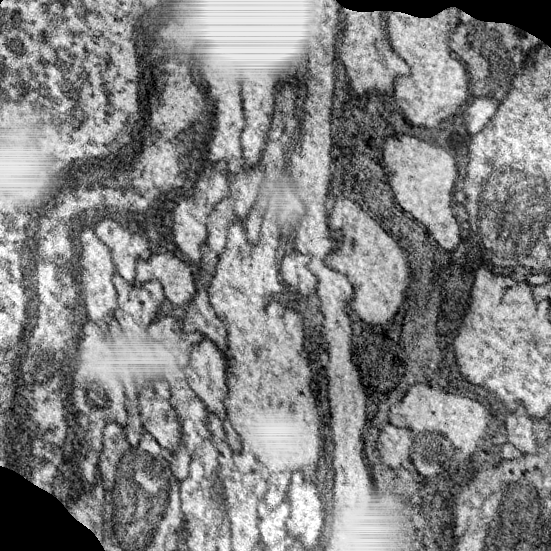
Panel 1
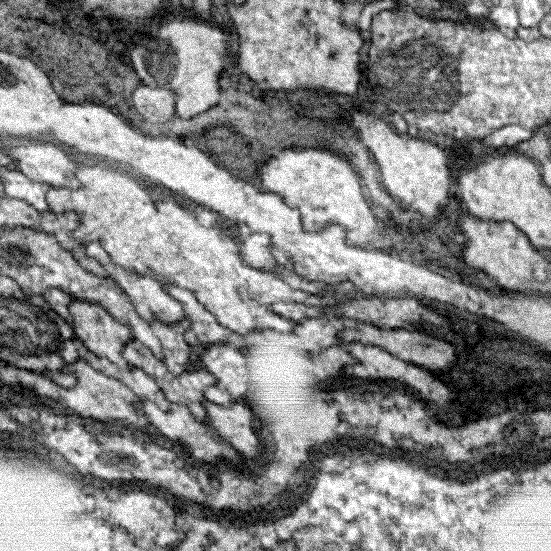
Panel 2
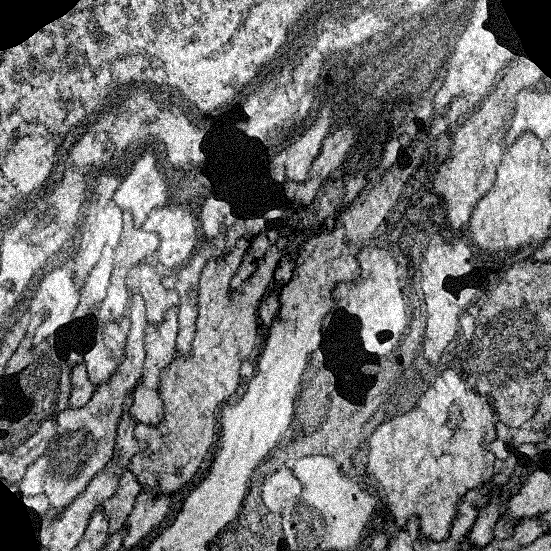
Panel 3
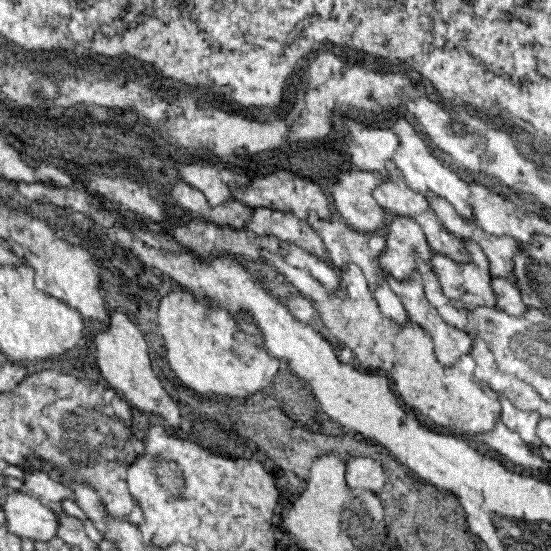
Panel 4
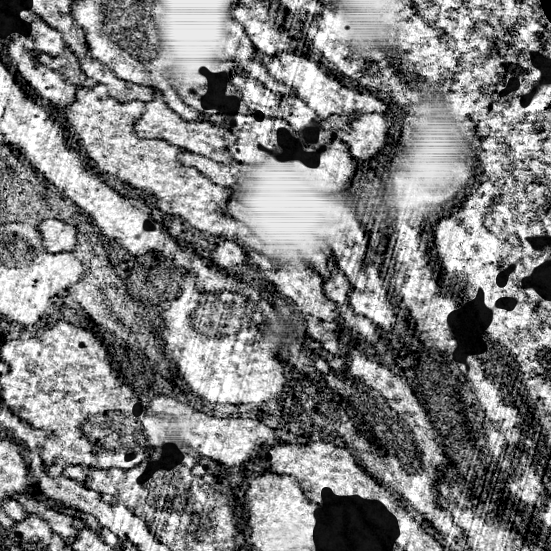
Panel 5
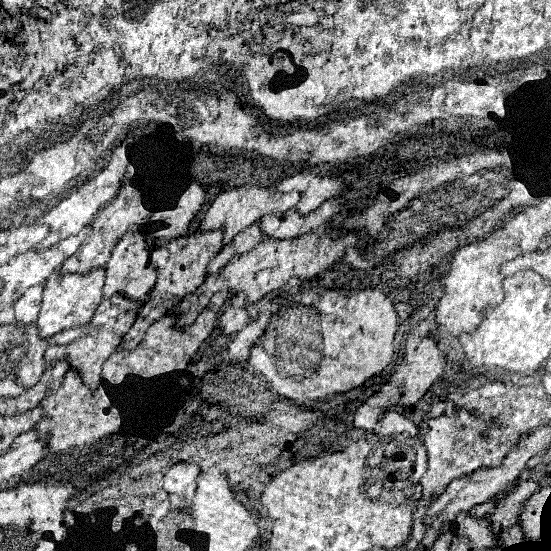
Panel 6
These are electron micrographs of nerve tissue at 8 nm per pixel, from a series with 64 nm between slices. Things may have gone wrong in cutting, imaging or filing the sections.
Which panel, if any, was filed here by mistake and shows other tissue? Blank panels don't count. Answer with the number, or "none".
none

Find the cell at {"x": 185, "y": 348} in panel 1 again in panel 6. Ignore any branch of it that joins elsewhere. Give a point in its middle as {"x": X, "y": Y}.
{"x": 129, "y": 272}

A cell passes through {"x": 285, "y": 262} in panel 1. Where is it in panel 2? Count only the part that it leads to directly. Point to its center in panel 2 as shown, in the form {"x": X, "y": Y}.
{"x": 257, "y": 250}

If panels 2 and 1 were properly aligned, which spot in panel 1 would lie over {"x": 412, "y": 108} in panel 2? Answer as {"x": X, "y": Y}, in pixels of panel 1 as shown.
{"x": 480, "y": 205}

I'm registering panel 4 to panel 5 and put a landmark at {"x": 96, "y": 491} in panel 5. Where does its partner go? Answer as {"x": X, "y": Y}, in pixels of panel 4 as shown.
{"x": 111, "y": 503}

